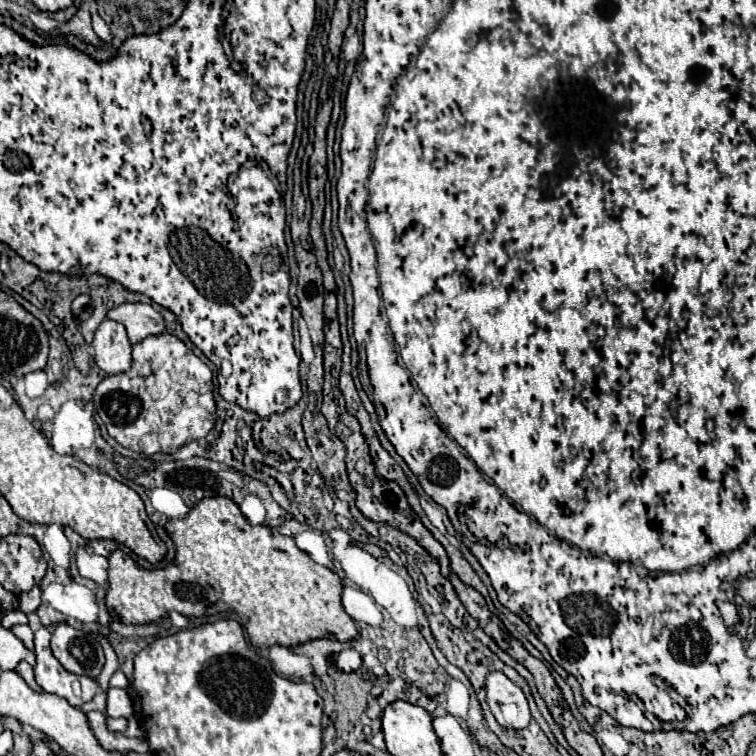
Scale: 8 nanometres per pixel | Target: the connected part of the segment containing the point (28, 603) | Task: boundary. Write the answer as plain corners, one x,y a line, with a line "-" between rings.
34,586
30,592
18,596
18,610
22,610
24,614
36,612
38,606
40,606
40,588
38,586

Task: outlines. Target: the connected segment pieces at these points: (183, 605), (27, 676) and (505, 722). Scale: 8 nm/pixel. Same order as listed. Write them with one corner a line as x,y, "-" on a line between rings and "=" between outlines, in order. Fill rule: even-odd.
224,496
200,500
184,518
168,520
164,530
176,544
176,560
172,566
146,570
122,560
122,550
114,550
108,556
108,590
106,608
124,624
148,624
158,622
170,610
184,616
204,616
218,612
236,612
242,626
248,630
248,638
254,646
294,646
316,638
334,638
340,642
354,640
358,636
354,620
344,612
340,604
342,580
336,572
316,564
306,552
302,552
290,536
284,536
276,528
252,526
238,510
238,506
=
20,662
18,668
16,668
16,672
26,680
26,684
28,684
32,690
42,692
42,688
40,688
40,686
36,684
36,680
34,680
34,670
32,670
32,666
30,666
28,662
=
490,672
486,678
486,702
500,726
514,730
528,726
530,710
524,692
502,672

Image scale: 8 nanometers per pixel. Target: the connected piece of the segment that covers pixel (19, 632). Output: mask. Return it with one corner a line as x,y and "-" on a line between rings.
24,624
24,626
12,626
12,632
14,632
22,642
24,642
24,646
26,646
28,650
34,648
34,642
32,642
34,634
32,634
32,630
30,630
28,624

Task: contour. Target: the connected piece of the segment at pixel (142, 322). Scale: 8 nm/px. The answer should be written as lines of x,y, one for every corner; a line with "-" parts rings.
120,304
110,308
106,316
124,324
132,344
144,340
146,336
164,332
164,320
150,304

